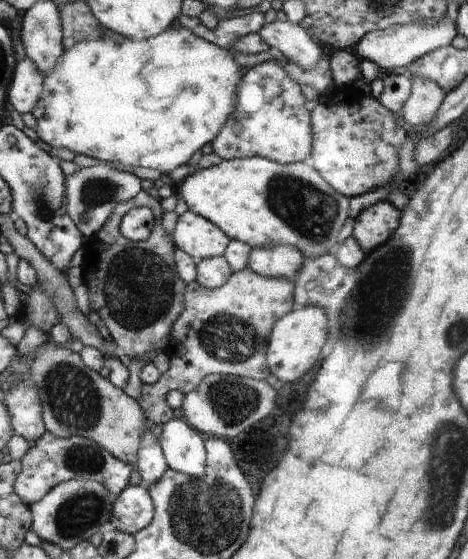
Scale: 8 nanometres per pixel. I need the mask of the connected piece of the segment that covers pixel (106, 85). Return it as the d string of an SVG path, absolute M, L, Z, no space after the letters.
M183 24L177 28L169 28L168 31L151 39L126 39L124 42L116 43L113 39L103 37L94 41L81 41L64 52L60 63L53 72L43 74L42 93L40 101L35 105L32 114L37 120L35 132L37 136L49 146L63 147L75 154L87 154L103 162L111 164L123 164L123 166L144 166L160 170L164 177L179 166L187 165L187 160L201 150L205 144L213 142L219 134L221 127L231 118L236 106L236 92L239 90L240 80L243 78L243 67L237 65L234 54L221 47L198 37L191 30L186 29Z

